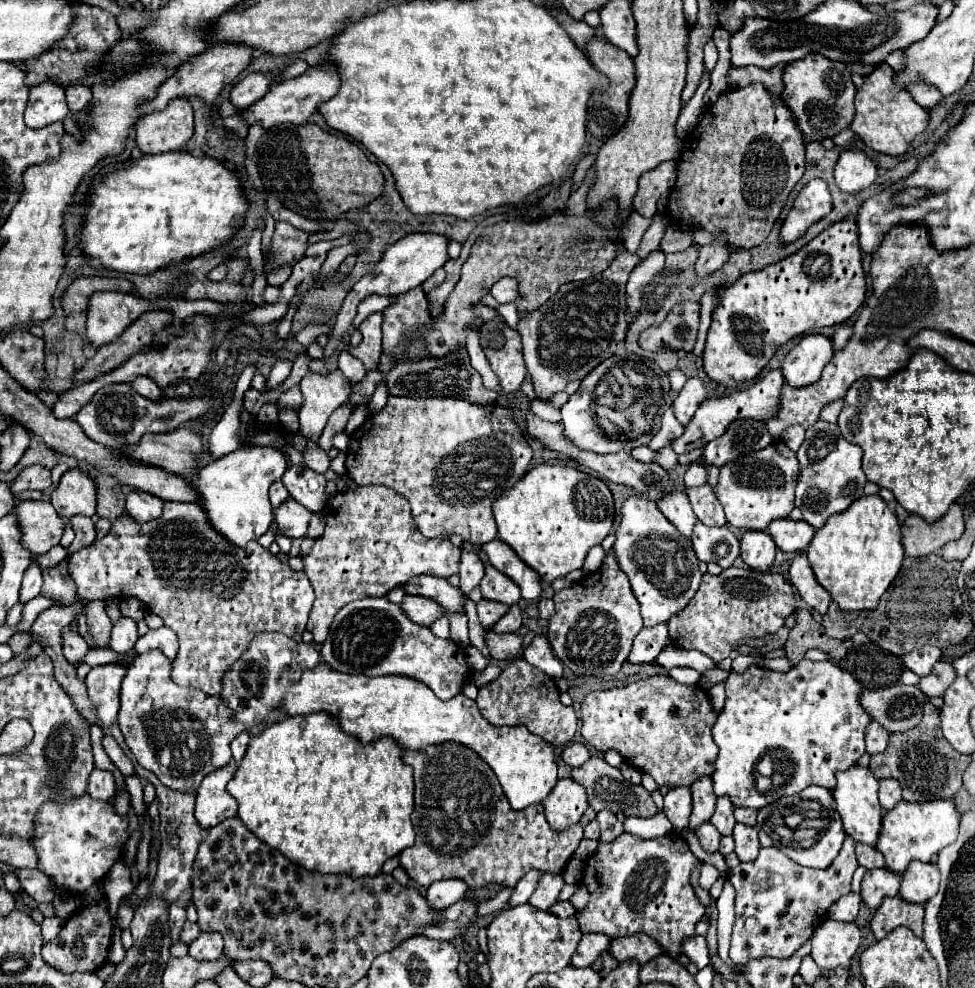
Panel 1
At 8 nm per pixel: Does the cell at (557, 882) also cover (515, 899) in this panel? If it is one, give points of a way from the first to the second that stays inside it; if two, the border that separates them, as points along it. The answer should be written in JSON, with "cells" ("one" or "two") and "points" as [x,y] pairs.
{"cells":"two","points":[[528,903],[528,900],[530,899],[530,896],[534,893],[534,890],[536,890],[538,880],[541,880],[543,873]]}

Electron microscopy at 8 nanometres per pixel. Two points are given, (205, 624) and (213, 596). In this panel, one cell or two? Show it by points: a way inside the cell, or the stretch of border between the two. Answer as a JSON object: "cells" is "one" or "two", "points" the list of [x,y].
{"cells":"one","points":[[209,610]]}

